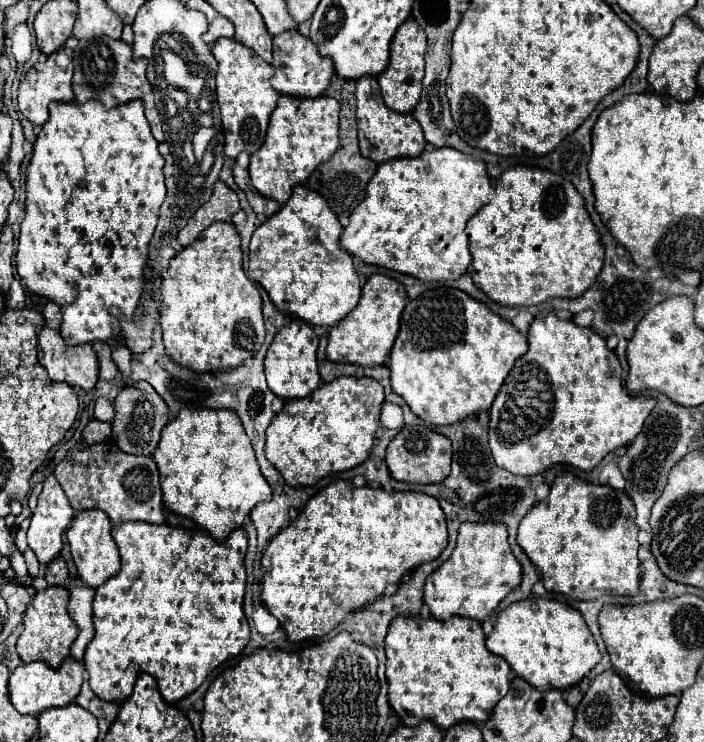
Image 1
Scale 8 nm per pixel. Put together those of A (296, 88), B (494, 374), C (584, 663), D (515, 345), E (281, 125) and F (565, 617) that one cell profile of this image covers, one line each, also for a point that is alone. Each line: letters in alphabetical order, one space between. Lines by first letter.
A
B D
C F
E

